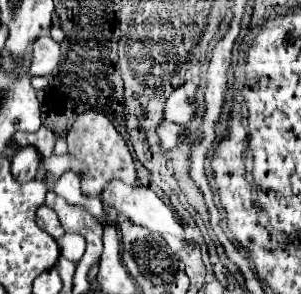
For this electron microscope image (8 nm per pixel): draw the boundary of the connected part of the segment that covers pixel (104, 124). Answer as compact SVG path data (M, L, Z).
M85 111L75 115L65 139L69 145L69 153L63 157L45 159L49 189L53 189L55 179L65 171L73 171L79 175L83 195L99 195L107 179L121 179L131 185L137 183L137 173L135 173L135 165L133 165L133 157L129 153L127 141L119 135L119 131L113 127L113 123L105 115L97 111Z

